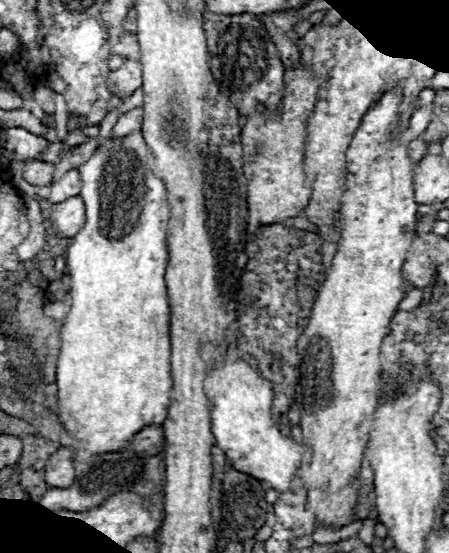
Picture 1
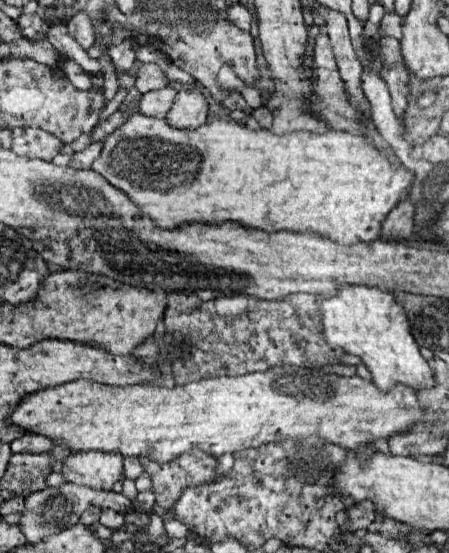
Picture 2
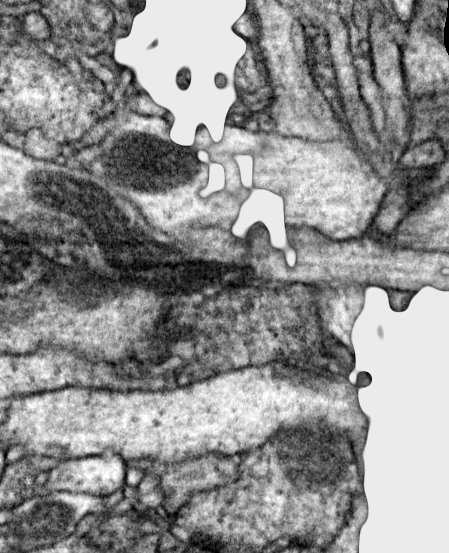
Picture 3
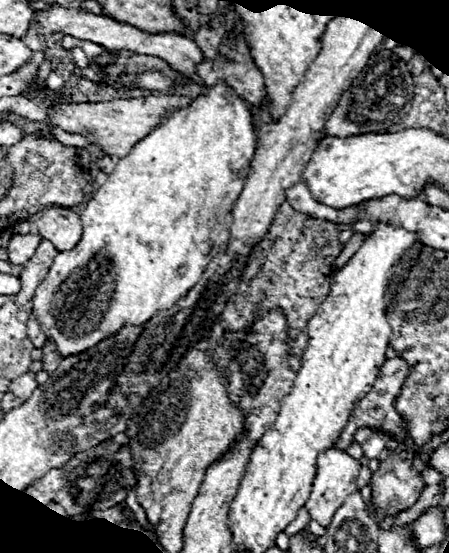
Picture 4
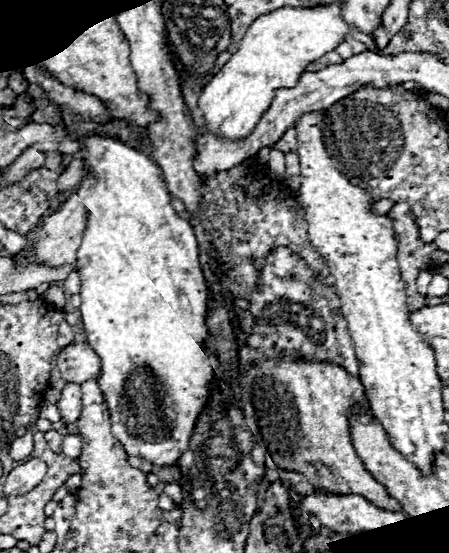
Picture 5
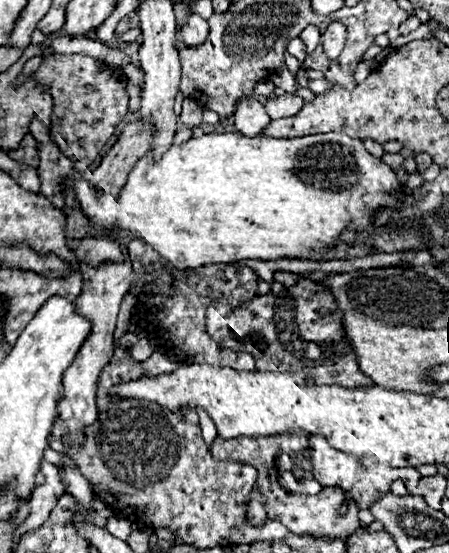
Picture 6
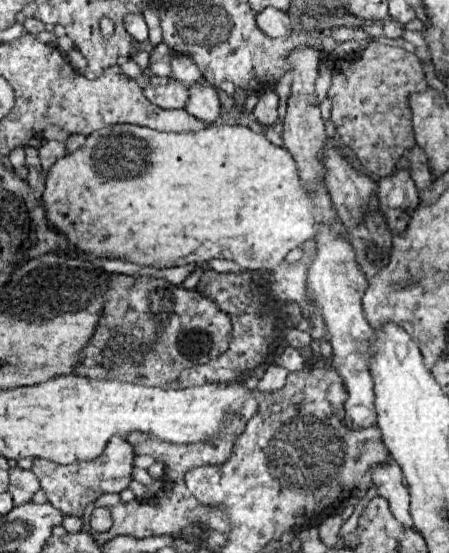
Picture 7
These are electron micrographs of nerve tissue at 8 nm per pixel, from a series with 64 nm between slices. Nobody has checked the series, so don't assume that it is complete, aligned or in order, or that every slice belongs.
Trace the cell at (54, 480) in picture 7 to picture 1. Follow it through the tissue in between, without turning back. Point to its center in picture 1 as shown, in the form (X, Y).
(433, 183)

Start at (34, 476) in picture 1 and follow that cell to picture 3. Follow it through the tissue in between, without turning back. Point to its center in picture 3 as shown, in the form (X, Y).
(448, 132)

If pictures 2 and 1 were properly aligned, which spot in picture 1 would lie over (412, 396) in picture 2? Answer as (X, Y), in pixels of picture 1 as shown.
(315, 484)

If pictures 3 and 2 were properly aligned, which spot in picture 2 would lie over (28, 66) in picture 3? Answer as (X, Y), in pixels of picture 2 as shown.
(26, 68)

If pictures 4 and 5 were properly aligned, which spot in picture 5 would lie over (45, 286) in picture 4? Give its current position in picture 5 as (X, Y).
(111, 418)

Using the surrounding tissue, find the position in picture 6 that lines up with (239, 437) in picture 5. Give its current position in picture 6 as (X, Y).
(378, 249)

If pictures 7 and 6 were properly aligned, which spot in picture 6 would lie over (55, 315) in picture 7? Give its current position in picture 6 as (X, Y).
(396, 324)

